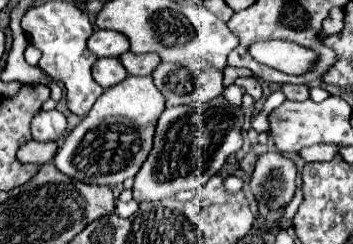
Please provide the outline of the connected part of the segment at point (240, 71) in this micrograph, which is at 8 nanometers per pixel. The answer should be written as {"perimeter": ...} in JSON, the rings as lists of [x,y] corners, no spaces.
{"perimeter":[[[226,66],[226,70],[224,70],[224,86],[234,84],[236,78],[240,78],[240,76],[254,76],[254,72],[248,70],[248,68],[232,68],[232,66]]]}

